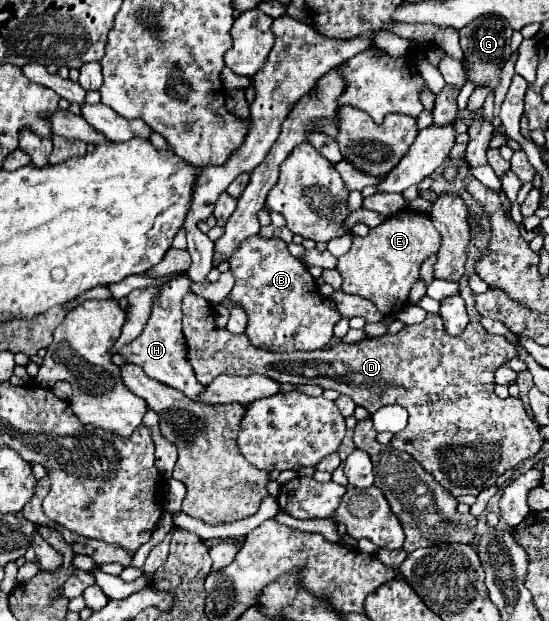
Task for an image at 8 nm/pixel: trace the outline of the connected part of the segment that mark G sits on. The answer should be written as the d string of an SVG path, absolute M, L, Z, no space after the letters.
M482 16L460 30L460 46L464 50L468 76L470 76L470 82L474 84L474 88L496 90L496 86L500 84L502 66L512 56L510 38L512 38L510 24L506 24L506 20L502 20L498 16Z

